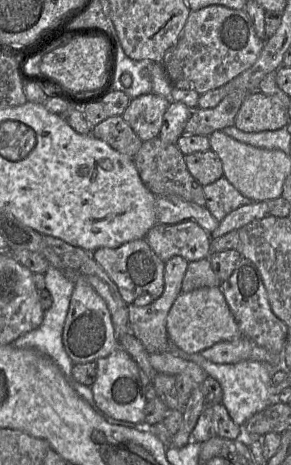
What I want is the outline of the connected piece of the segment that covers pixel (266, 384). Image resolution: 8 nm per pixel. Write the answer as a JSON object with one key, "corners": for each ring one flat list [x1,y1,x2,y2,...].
{"corners":[[170,343,169,352,196,363,205,373,216,379,222,387,222,404,227,409,232,420,243,427,249,418,269,407,275,400,272,395,272,381,265,364,255,360,245,360,235,364,219,364,209,361,200,353,188,354]]}

